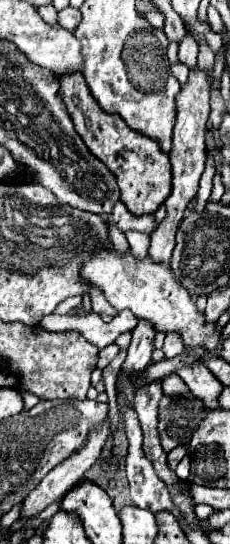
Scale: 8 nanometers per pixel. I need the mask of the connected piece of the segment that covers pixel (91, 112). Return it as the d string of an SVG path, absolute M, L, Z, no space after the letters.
M68 72L62 76L58 74L54 76L60 84L58 94L62 94L62 100L76 126L76 132L82 136L90 152L98 160L102 160L110 168L110 172L116 174L118 186L122 192L120 200L136 216L152 214L172 192L172 170L170 170L168 156L160 150L160 146L154 140L130 129L122 120L122 116L102 112L102 108L98 108L98 102L94 100L94 96L86 86L82 72Z

